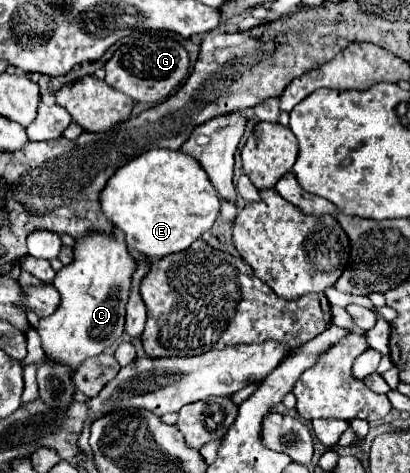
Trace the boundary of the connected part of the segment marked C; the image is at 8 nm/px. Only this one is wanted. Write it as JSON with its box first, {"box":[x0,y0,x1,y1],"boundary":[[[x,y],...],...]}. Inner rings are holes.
{"box":[37,232,137,370],"boundary":[[[89,232],[75,240],[73,262],[63,266],[53,278],[61,302],[51,316],[39,320],[37,328],[49,360],[77,370],[85,358],[97,356],[117,344],[123,334],[133,270],[137,270],[137,260],[131,256],[127,244],[119,242],[115,234]]]}

